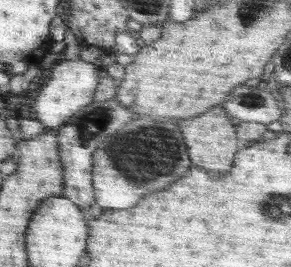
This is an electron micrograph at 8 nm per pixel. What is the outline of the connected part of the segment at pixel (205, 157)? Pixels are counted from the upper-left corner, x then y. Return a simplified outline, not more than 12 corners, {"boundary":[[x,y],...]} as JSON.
{"boundary":[[216,106],[181,120],[192,166],[229,173],[241,146]]}

